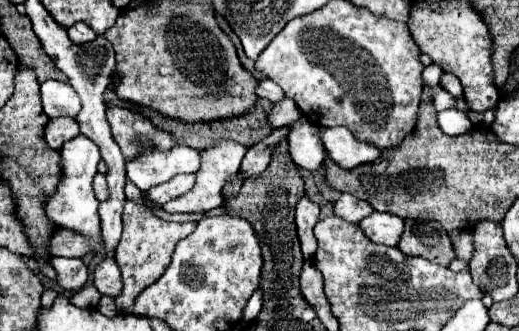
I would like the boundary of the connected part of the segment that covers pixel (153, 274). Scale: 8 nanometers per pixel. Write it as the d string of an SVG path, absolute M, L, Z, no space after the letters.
M125 202L123 210L123 236L115 248L115 260L121 268L123 276L123 290L117 296L117 310L121 314L131 312L131 304L135 296L147 288L147 284L153 284L155 278L159 278L167 264L171 262L171 252L175 244L189 236L195 230L195 222L165 222L157 216L153 216L145 206L137 206L133 202Z

